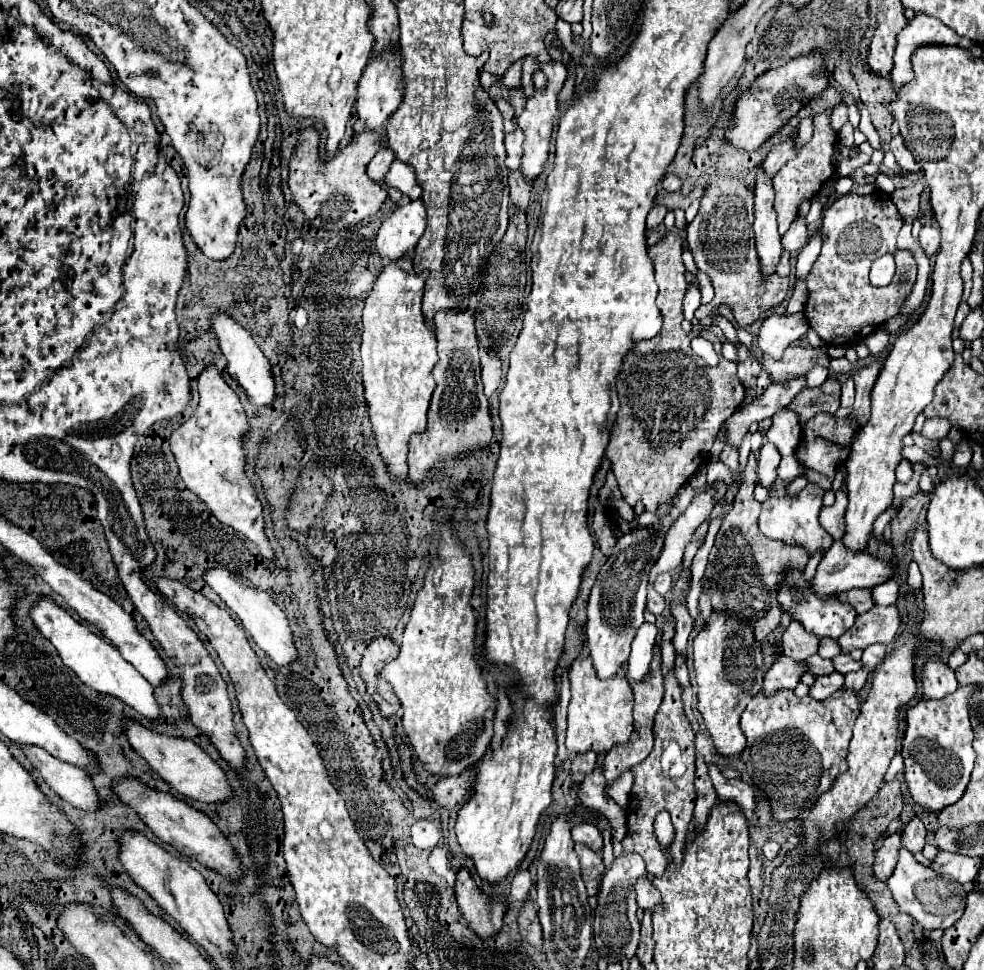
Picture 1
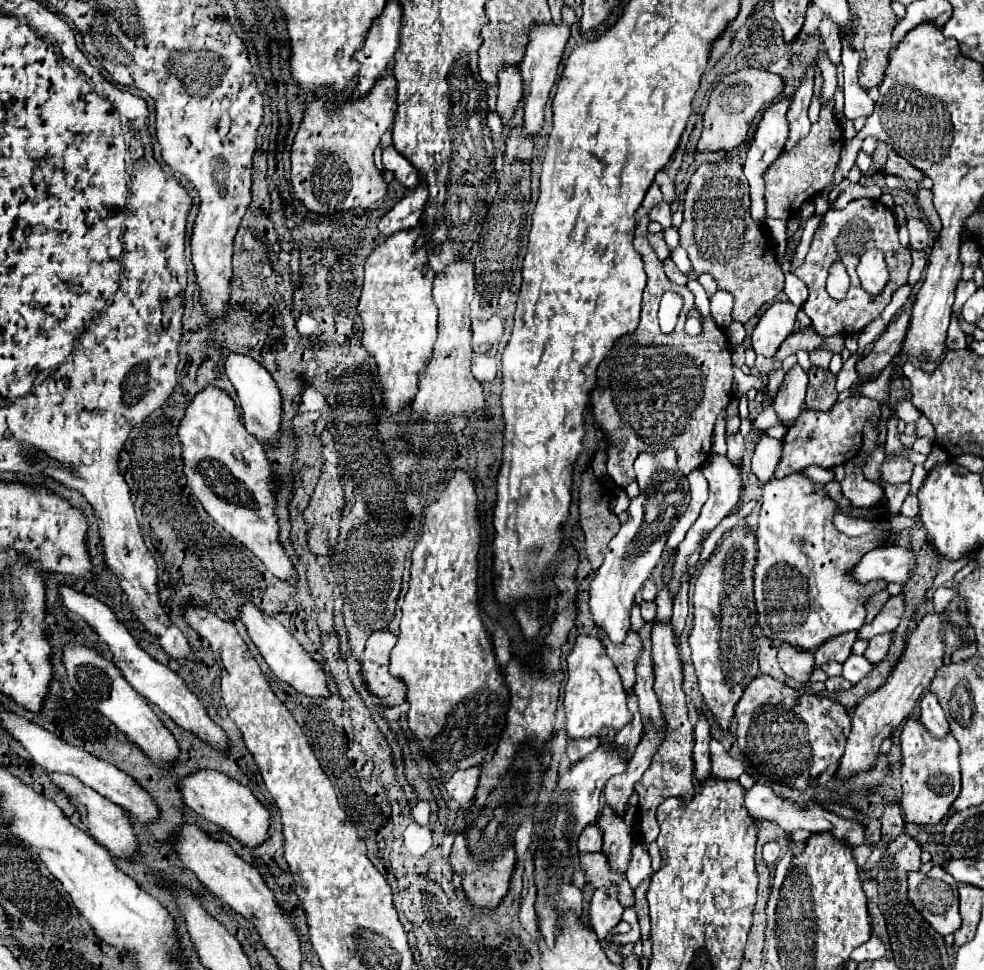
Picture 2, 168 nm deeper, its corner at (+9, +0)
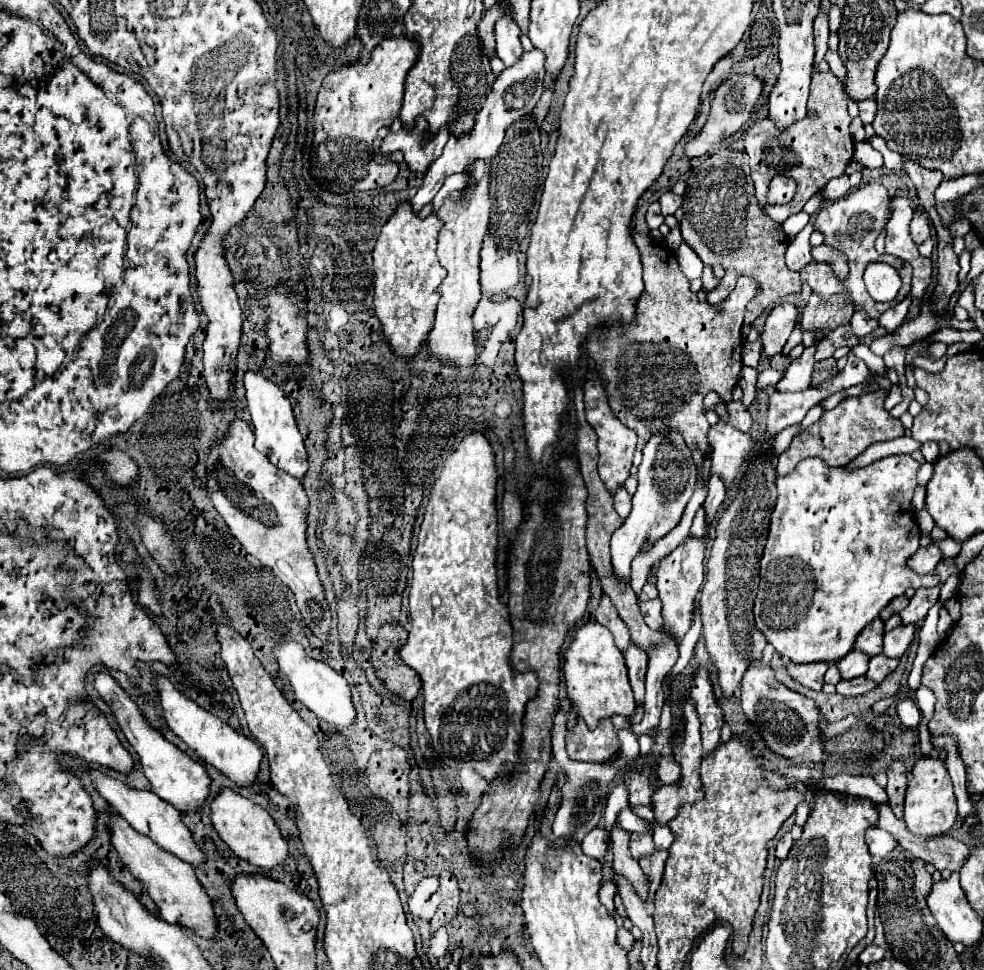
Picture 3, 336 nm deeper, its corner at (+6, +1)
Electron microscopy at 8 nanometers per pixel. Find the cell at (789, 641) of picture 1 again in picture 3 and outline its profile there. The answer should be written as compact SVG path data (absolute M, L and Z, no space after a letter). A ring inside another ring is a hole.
M788 664L788 674L800 682L802 686L808 686L812 690L822 690L822 684L824 684L824 674L828 670L828 664Z

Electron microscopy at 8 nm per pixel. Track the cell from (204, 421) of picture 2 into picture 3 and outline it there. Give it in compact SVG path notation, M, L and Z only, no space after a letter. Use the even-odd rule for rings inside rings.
M234 420L232 428L228 430L226 438L218 442L208 454L208 492L214 502L218 514L226 520L232 536L246 548L248 554L258 558L264 566L272 568L274 574L294 592L296 604L306 626L326 644L330 644L330 626L332 626L332 612L324 596L322 582L318 578L318 570L314 564L314 556L306 544L306 528L308 528L308 496L302 488L302 482L292 478L290 474L278 470L274 464L266 460L262 452L254 448L254 432L242 420Z

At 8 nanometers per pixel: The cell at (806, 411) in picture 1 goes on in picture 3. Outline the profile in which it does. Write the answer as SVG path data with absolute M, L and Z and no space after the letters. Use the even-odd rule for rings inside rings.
M834 358L816 362L816 364L814 364L814 374L812 374L812 386L818 386L820 382L830 380L830 378L834 378L836 374L838 374L838 368L836 368L836 360L834 360Z

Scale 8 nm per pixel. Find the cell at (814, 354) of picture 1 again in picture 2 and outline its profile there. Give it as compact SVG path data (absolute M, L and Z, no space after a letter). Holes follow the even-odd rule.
M813 329L807 331L797 331L785 339L785 343L779 347L775 353L777 361L783 361L789 355L795 355L797 351L817 351L817 349L827 349L827 351L841 351L843 343L839 339L819 339L819 335Z

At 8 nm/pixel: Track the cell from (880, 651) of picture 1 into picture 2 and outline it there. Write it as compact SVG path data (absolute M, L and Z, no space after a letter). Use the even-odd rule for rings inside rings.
M885 633L885 635L877 635L869 641L869 647L865 651L865 659L869 663L879 663L885 655L887 655L887 649L889 649L889 643L891 643L891 633Z

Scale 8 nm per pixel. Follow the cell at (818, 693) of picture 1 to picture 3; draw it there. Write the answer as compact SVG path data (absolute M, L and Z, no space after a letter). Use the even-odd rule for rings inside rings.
M858 676L858 678L852 678L852 680L840 680L836 684L836 692L842 694L842 696L848 696L848 698L854 698L854 696L860 696L860 694L866 694L870 690L874 690L878 684L872 682L870 678L866 676Z

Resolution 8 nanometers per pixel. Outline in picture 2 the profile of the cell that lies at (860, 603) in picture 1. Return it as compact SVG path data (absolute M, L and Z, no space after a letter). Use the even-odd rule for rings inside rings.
M879 591L875 595L871 595L871 599L867 599L865 607L867 607L867 619L865 621L873 621L873 617L879 613L879 609L883 607L883 603L889 599L889 593L887 591Z

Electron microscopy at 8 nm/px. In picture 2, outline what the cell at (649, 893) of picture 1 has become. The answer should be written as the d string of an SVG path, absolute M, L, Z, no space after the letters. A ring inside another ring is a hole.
M635 843L633 845L633 857L631 857L631 863L625 871L625 877L627 881L631 883L633 889L637 889L637 885L645 879L649 879L653 875L653 869L651 869L651 859L649 859L649 853L643 849L641 843Z

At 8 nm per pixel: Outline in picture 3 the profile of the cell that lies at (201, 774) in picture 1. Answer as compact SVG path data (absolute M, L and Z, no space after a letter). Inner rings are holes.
M228 788L222 790L218 798L212 800L212 824L218 830L220 838L230 846L230 850L238 858L244 858L258 868L272 870L274 866L280 866L288 858L288 842L282 838L270 814L258 804L250 802L248 798Z

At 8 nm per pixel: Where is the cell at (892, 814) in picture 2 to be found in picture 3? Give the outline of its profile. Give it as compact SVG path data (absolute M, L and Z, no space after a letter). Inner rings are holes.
M894 760L888 766L888 798L890 798L890 808L896 816L902 814L904 810L904 792L906 792L906 762L904 760Z

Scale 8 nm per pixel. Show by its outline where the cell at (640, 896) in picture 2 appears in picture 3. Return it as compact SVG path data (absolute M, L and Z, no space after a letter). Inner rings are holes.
M656 850L656 854L648 854L646 858L640 858L640 866L642 866L642 870L648 874L648 880L650 880L648 902L652 902L652 898L654 898L658 886L660 886L666 858L668 858L668 850Z

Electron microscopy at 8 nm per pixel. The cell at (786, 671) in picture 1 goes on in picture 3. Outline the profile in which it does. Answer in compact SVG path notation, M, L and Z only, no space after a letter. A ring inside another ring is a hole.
M876 618L874 622L870 622L870 626L866 626L858 640L856 640L856 648L864 650L870 656L876 656L882 652L882 636L884 636L884 620Z

